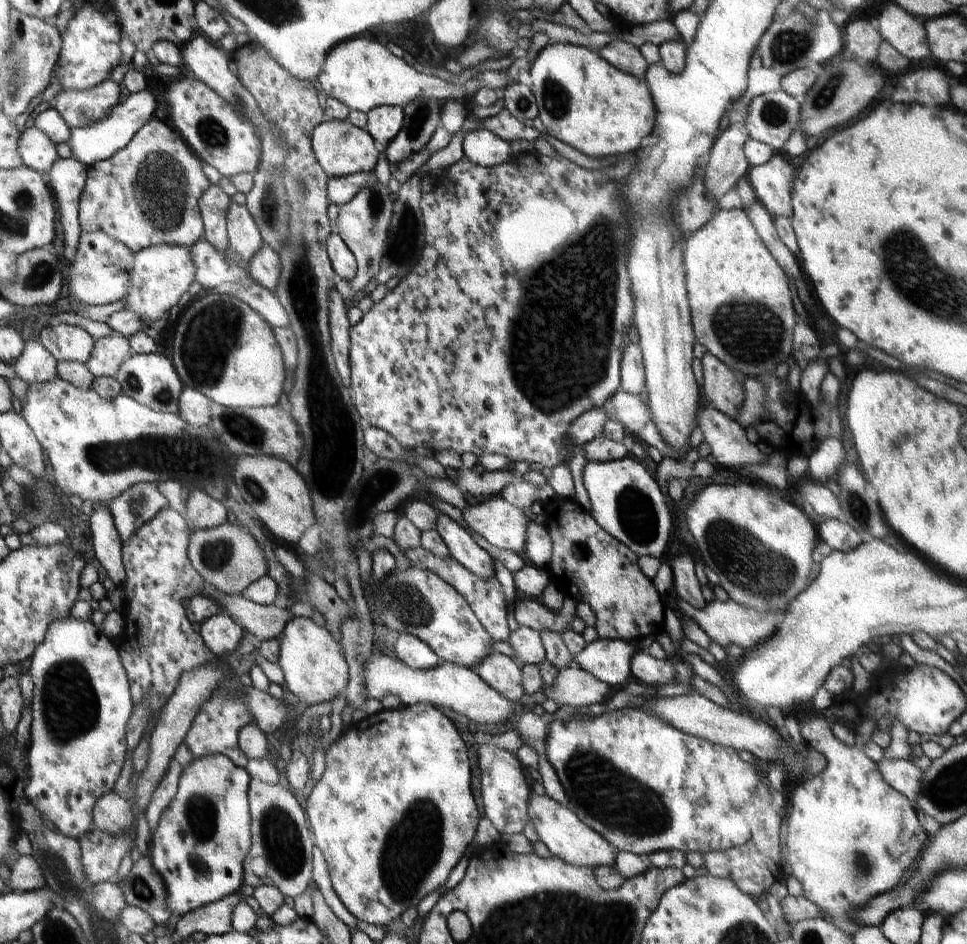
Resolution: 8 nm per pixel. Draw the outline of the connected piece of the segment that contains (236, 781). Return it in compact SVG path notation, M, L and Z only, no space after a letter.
M223 754L192 759L180 773L174 798L161 812L151 836L151 858L164 881L171 914L186 914L198 907L222 900L236 893L243 884L243 864L251 847L251 816L248 789L251 776Z

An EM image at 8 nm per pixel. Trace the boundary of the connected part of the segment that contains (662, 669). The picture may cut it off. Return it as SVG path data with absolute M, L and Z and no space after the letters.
M647 651L634 653L631 658L631 674L642 684L661 687L675 678L675 668L670 658L666 661L653 658Z

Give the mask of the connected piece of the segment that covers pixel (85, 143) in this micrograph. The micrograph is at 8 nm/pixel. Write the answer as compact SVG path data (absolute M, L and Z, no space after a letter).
M146 87L137 93L130 93L130 96L125 101L118 103L105 119L96 121L87 127L70 129L71 137L67 143L70 146L70 150L72 150L72 158L87 167L95 162L110 158L132 140L138 129L142 128L144 124L155 116L155 111L160 106L161 102L156 99L150 87Z

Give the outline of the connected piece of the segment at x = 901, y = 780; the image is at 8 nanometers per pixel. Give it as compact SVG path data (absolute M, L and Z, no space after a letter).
M911 759L885 760L877 764L884 780L894 790L903 794L915 804L921 794L923 770L920 770Z

